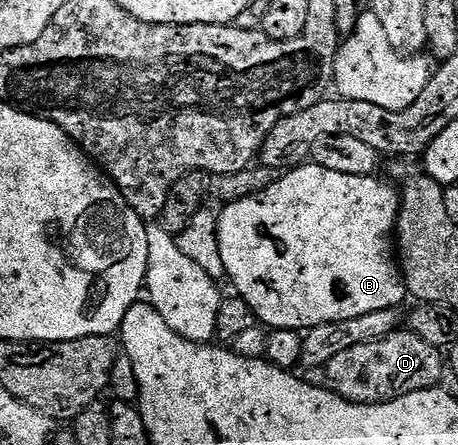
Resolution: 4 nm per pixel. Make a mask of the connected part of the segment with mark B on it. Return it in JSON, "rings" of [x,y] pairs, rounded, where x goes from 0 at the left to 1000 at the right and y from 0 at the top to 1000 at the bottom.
{"rings":[[[690,369],[642,373],[574,431],[498,456],[480,474],[474,528],[491,625],[509,631],[515,667],[539,674],[563,726],[598,742],[672,746],[697,728],[775,719],[775,710],[878,685],[889,654],[862,578],[871,436],[847,407],[828,402],[749,396]]]}

